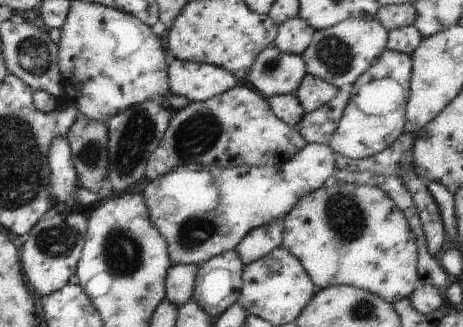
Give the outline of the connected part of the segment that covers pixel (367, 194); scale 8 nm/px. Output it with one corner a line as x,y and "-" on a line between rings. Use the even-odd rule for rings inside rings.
331,180
321,188
303,195
281,222
283,223
282,243
279,247
298,259
316,290
344,284
366,290
392,305
399,299
408,298
420,283
415,270
417,247
413,233
394,202
378,188
338,184
-
338,243
348,243
342,255
338,255
336,251

